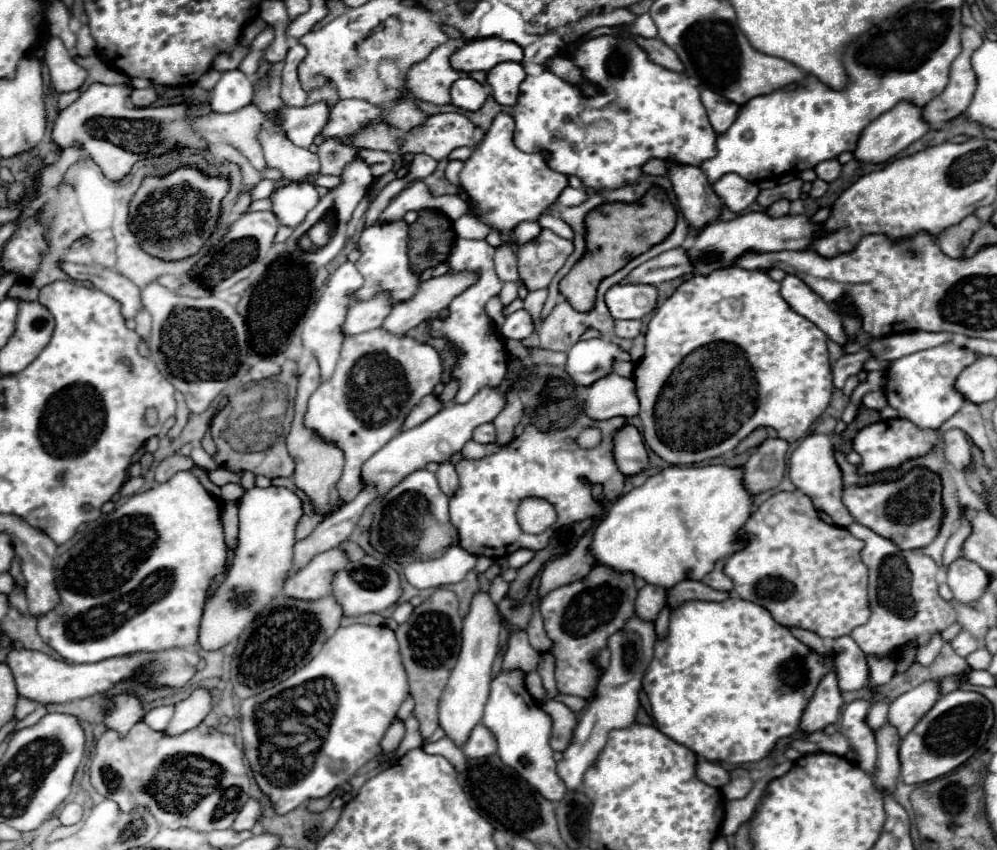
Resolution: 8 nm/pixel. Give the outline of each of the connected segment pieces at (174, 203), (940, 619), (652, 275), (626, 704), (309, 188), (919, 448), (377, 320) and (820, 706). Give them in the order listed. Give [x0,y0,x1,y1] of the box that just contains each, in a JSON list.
[[129,167,229,261],[849,523,955,655],[623,247,693,285],[557,615,657,791],[273,183,319,229],[853,419,937,473],[343,291,393,335],[799,671,843,733]]

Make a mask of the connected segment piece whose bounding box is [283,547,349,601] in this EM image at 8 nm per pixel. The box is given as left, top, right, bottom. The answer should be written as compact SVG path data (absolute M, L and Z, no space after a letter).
M339 547L319 553L317 557L313 557L313 561L307 567L303 567L285 581L283 595L295 599L309 599L309 601L321 599L327 593L331 593L333 573L337 573L337 569L345 569L347 563L349 557Z

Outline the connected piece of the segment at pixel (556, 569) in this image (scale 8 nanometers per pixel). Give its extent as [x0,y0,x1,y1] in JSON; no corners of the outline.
[539,535,595,597]

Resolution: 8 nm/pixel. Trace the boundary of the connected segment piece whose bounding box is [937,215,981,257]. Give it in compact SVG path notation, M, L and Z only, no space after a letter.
M969 215L969 217L965 217L965 221L949 227L949 229L943 229L937 235L937 243L939 243L939 247L943 249L945 255L949 255L949 257L961 257L961 253L967 247L967 243L971 241L971 235L979 227L981 227L981 221L975 215Z

